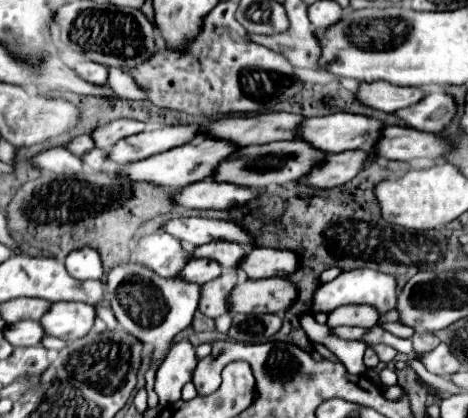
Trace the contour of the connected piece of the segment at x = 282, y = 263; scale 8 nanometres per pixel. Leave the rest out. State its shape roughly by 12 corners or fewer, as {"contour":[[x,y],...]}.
{"contour":[[257,248],[241,268],[249,278],[291,276],[301,264],[293,250]]}

